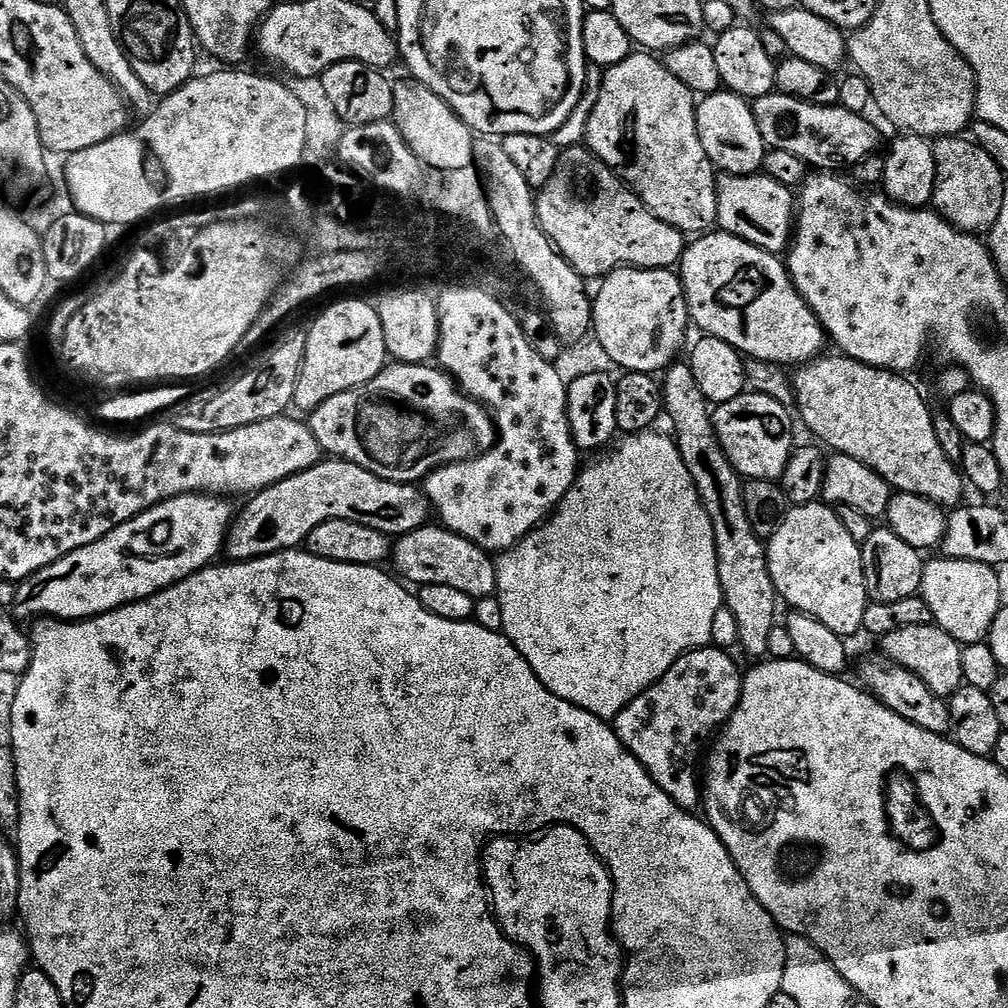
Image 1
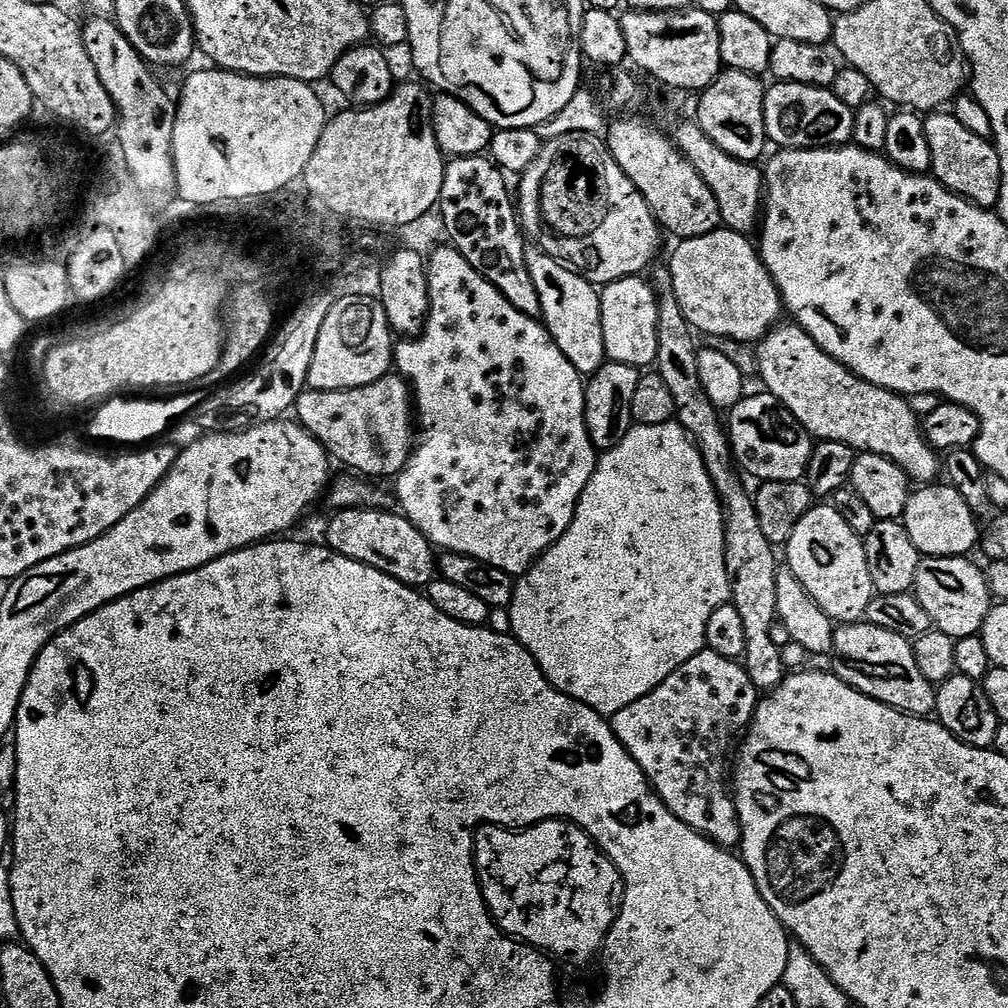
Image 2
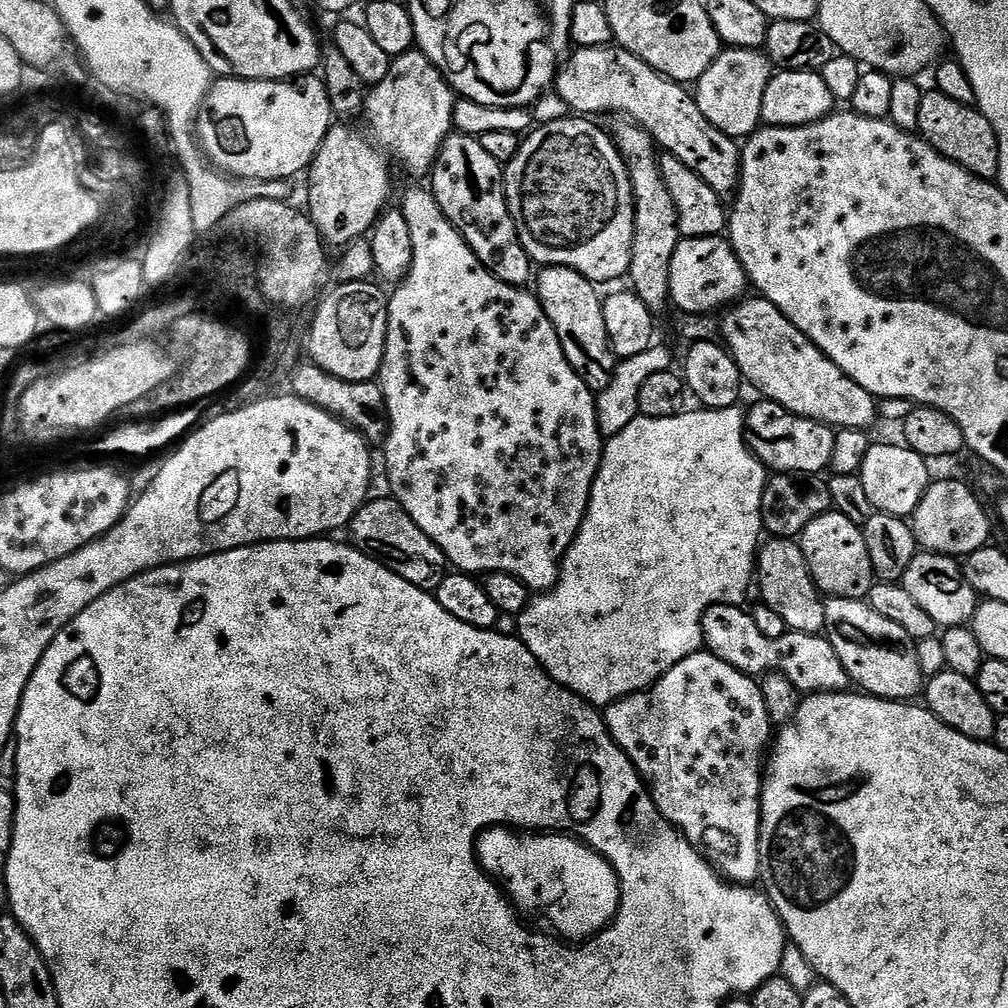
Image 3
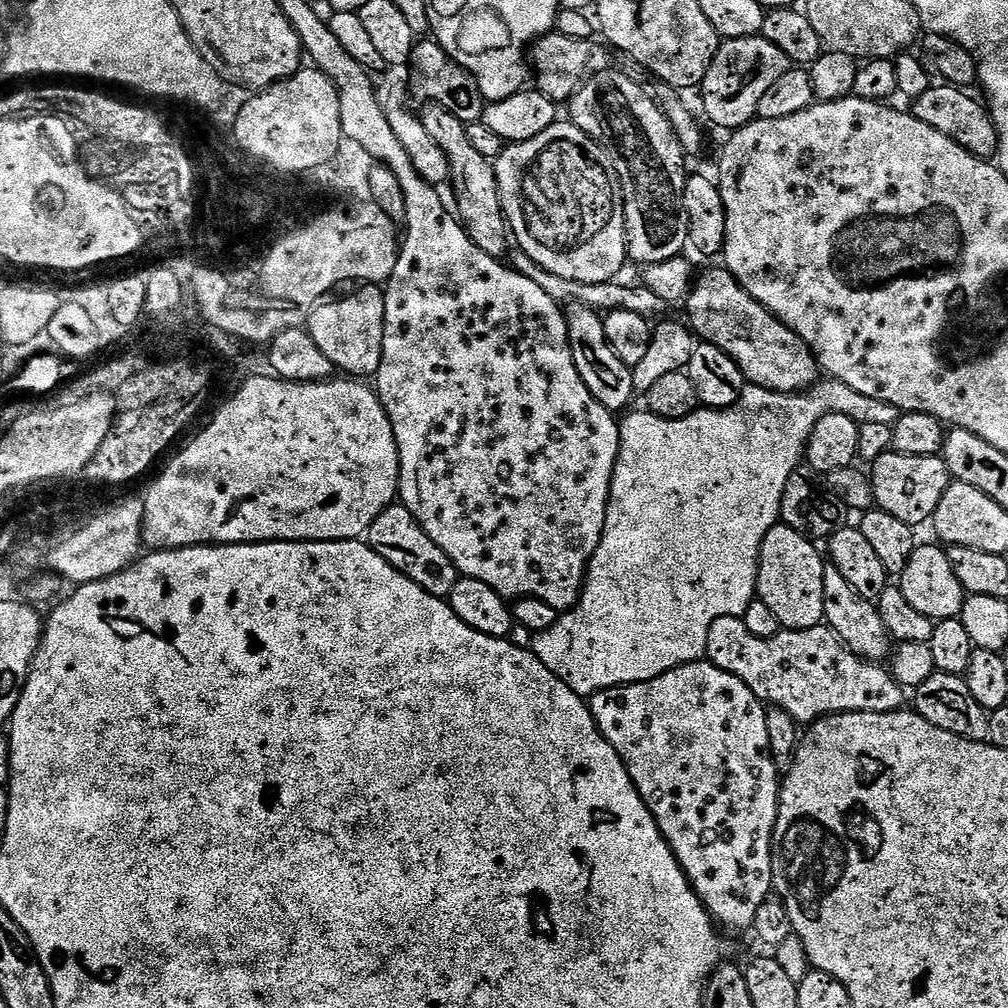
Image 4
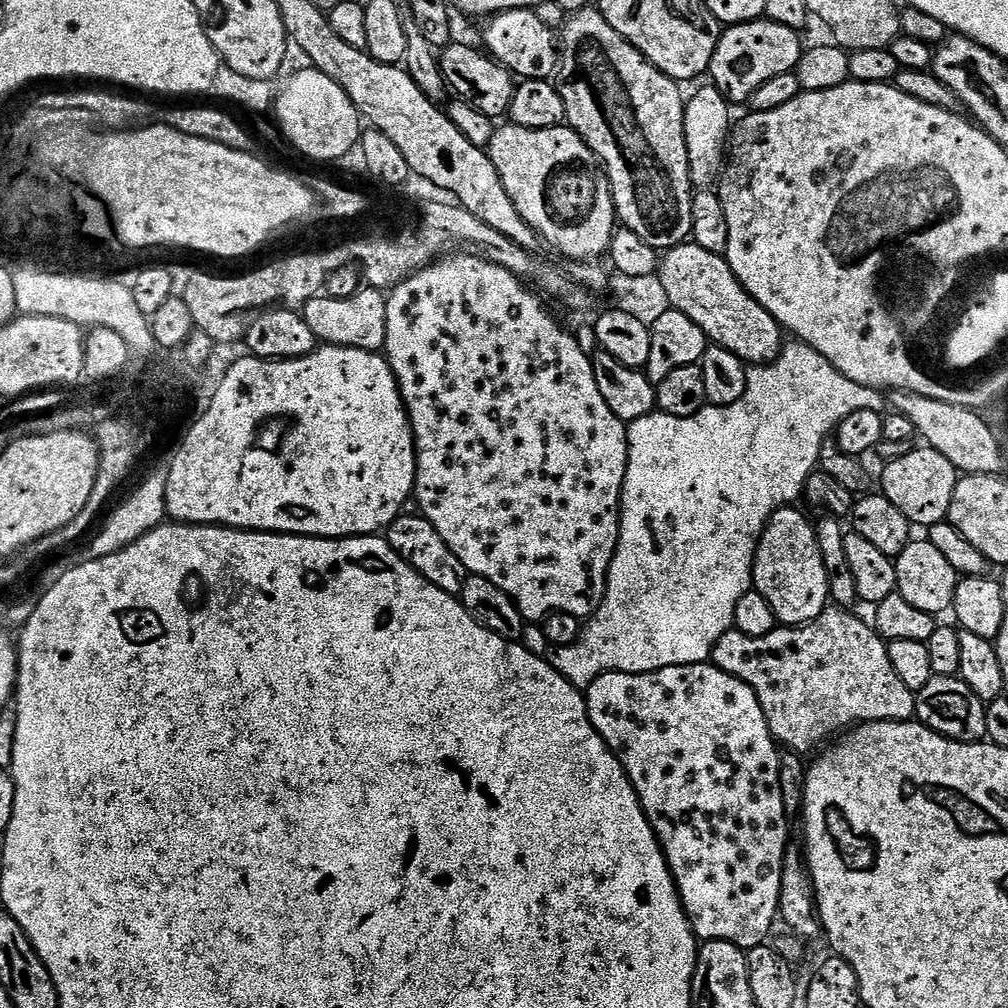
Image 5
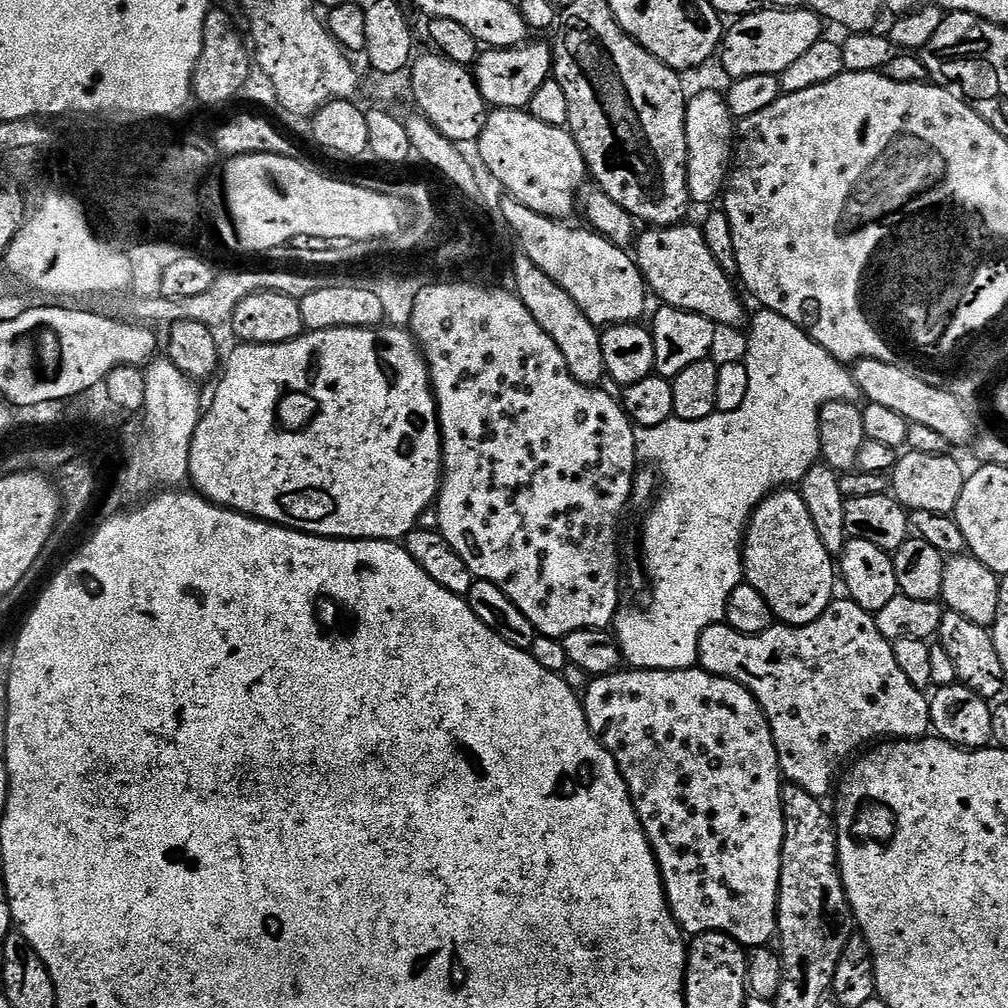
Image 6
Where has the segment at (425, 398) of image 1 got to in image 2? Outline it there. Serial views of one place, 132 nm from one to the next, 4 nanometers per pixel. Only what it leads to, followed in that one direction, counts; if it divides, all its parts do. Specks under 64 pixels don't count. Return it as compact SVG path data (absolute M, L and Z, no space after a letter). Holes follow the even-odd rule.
M389 374L378 382L370 382L370 386L358 386L350 390L335 392L308 388L297 398L294 416L327 450L333 461L341 460L348 467L345 469L361 477L395 478L412 456L414 401L408 381L399 374Z

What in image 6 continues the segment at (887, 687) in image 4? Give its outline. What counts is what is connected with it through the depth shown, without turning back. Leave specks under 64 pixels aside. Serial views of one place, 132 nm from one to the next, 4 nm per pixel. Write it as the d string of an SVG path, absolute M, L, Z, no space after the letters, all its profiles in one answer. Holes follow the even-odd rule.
M840 598L833 599L832 605L830 605L830 607L814 622L799 626L777 623L775 626L768 628L764 633L754 634L753 636L739 633L738 630L732 628L727 622L715 624L706 630L702 630L702 638L698 642L698 654L696 658L699 667L703 668L704 671L714 674L715 676L721 676L727 680L738 682L754 699L756 699L772 731L774 746L776 747L778 762L780 763L781 777L783 777L787 783L798 786L802 790L806 790L806 794L810 794L811 796L818 796L821 798L827 797L827 792L830 791L829 793L831 793L833 791L842 769L865 746L871 745L873 742L884 742L887 740L919 740L927 737L932 727L932 715L928 709L930 703L929 697L925 695L921 689L910 686L906 674L902 674L898 662L894 659L892 641L886 639L878 630L875 615L866 610L862 610L862 606L858 606L847 598L841 598L841 600Z

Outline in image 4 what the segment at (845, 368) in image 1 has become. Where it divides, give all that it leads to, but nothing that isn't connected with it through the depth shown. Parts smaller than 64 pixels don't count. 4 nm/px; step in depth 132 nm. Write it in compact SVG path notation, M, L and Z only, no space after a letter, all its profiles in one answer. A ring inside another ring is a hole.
M723 266L699 273L687 297L687 323L703 343L723 350L740 367L748 384L775 392L807 392L822 369L812 347L763 308Z

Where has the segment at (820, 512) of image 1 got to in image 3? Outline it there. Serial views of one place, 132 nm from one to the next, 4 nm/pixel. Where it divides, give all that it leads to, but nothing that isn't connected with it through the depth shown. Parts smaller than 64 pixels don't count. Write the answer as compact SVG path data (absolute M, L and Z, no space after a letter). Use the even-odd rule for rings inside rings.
M833 510L825 516L814 518L814 522L810 522L798 538L798 543L810 566L810 574L825 597L867 601L870 590L878 583L878 577L872 569L866 538L860 526Z

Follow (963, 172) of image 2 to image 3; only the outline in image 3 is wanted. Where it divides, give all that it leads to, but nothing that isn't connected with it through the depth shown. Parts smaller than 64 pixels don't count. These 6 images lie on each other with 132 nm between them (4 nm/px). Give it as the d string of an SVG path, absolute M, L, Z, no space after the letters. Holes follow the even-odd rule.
M938 90L931 91L925 93L919 111L919 135L947 160L982 180L993 181L999 175L1000 150L989 120L979 109L960 104Z

